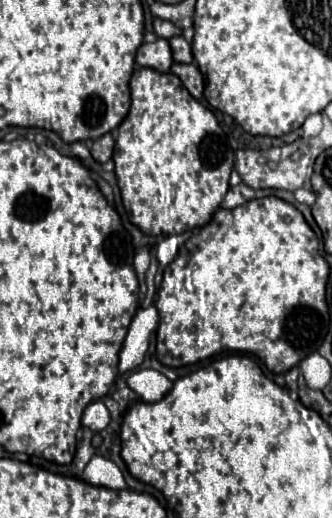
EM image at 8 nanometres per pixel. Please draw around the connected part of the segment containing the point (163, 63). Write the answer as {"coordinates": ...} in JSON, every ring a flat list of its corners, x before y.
{"coordinates":[[157,38,153,44,141,44,137,50,137,64,145,68,153,68,157,72,169,72,173,64,169,42]]}

